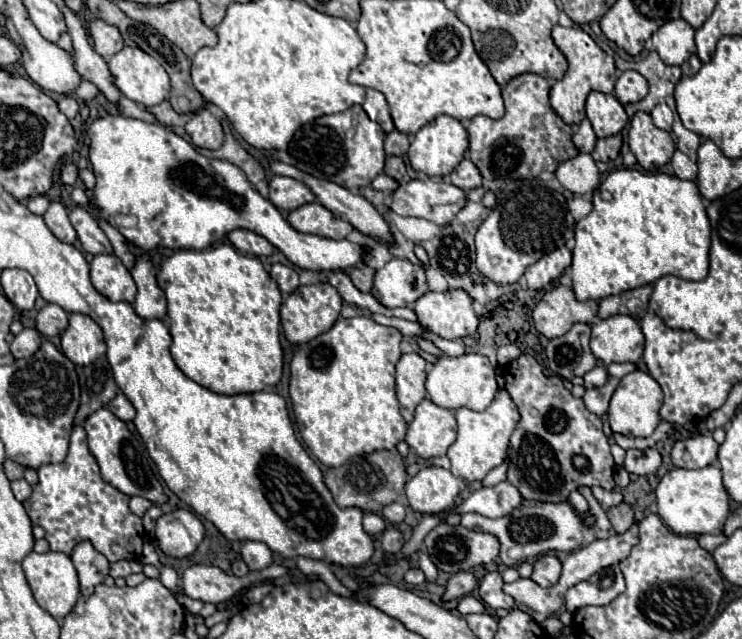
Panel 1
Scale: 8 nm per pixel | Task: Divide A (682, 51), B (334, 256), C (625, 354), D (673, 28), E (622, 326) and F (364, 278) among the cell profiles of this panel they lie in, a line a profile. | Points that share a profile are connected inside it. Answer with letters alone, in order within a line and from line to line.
A D
B
C E
F

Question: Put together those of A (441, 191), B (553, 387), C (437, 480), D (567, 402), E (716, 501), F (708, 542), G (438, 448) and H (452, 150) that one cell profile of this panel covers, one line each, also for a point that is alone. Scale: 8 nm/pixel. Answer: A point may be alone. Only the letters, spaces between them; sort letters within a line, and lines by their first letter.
A
B D
C
E
F
G
H

